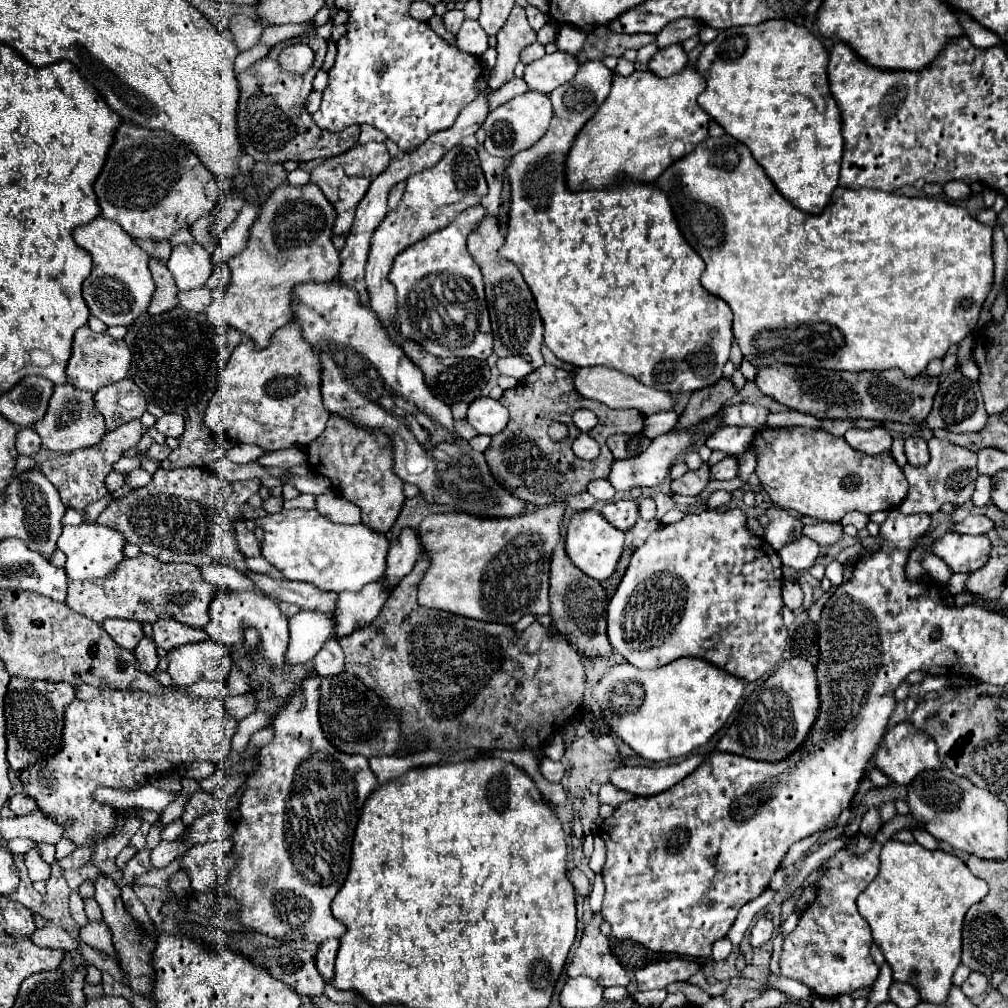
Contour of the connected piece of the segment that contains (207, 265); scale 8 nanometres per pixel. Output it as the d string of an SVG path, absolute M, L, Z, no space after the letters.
M197 243L175 247L167 267L173 273L179 291L193 291L205 287L213 273L211 255Z

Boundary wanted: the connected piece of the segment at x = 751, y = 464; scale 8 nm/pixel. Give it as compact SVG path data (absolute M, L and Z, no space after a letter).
M747 449L745 453L739 455L739 477L743 481L749 479L749 475L755 471L755 467L757 467L757 455L753 449Z

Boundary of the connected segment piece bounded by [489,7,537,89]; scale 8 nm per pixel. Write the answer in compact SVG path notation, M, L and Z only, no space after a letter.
M515 7L507 23L503 25L503 29L497 33L497 63L491 71L489 89L499 89L513 79L513 69L519 63L521 49L525 49L535 41L537 41L537 35L527 23L525 9Z

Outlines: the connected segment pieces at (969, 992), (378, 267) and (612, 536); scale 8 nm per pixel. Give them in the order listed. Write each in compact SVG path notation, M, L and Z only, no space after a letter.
M971 973L965 983L961 985L961 991L967 995L967 997L975 997L975 995L981 995L987 991L987 985L989 985L989 979L987 977L981 977L981 973Z
M463 145L453 147L443 155L443 159L437 165L411 175L405 183L407 187L399 207L385 215L385 219L381 221L381 225L373 235L371 249L369 249L369 263L365 269L369 307L375 311L381 325L387 329L391 337L399 335L399 325L397 325L397 297L387 275L391 271L397 253L425 239L427 235L445 229L461 211L479 205L481 199L487 195L487 181L479 165L477 151L473 147L463 147Z
M587 509L587 511L575 513L569 519L567 535L565 535L565 551L567 551L567 557L571 559L571 563L577 565L577 569L581 569L587 577L591 577L595 581L603 581L613 575L617 561L623 553L623 541L625 541L623 531L613 527L599 511Z

